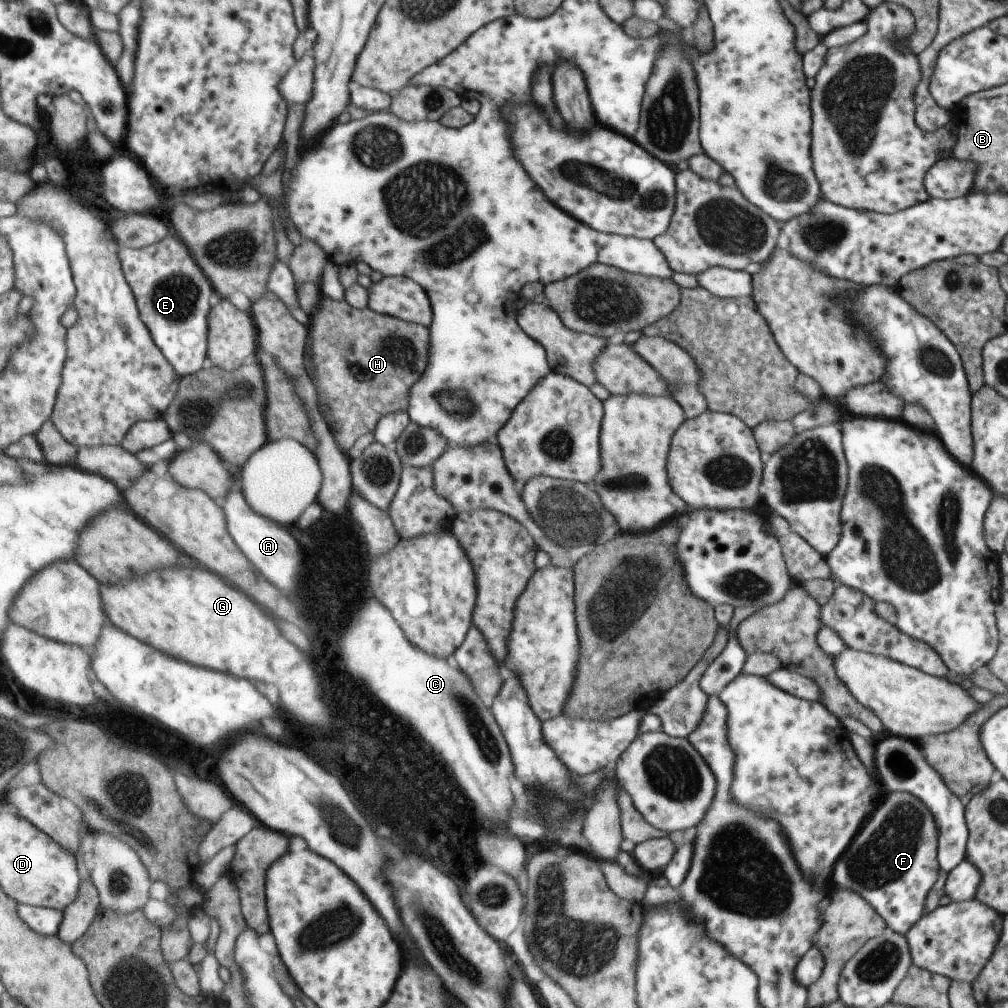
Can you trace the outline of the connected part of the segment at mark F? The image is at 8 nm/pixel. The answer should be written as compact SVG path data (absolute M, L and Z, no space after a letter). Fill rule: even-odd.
M887 792L877 812L871 812L867 824L854 838L855 844L843 852L843 860L831 872L833 882L839 888L857 892L874 906L886 928L905 935L926 914L926 899L941 872L937 860L937 823L915 796Z

